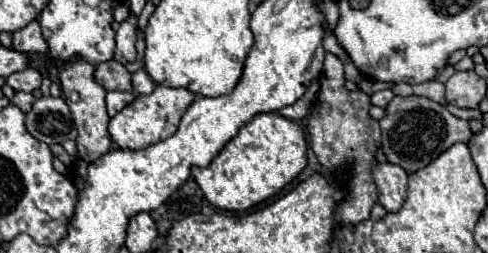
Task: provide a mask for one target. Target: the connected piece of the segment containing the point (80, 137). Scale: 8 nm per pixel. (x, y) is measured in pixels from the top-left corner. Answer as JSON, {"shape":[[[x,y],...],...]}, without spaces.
{"shape":[[[75,60],[75,62],[67,64],[59,74],[65,102],[71,108],[71,116],[77,126],[77,140],[75,140],[77,158],[85,160],[85,162],[95,162],[97,158],[101,158],[103,154],[107,154],[111,150],[111,136],[107,132],[109,114],[105,110],[105,94],[107,92],[103,90],[103,86],[99,86],[93,80],[93,70],[95,70],[95,66],[87,64],[85,60]]]}

